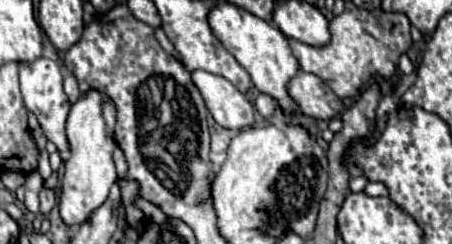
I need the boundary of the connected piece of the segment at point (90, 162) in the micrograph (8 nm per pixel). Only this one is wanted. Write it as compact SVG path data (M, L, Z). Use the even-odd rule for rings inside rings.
M89 90L71 106L67 118L67 140L71 156L65 160L65 174L61 182L59 214L67 226L81 226L91 222L91 214L107 200L111 186L117 180L117 170L111 158L115 142L115 106L97 90Z

